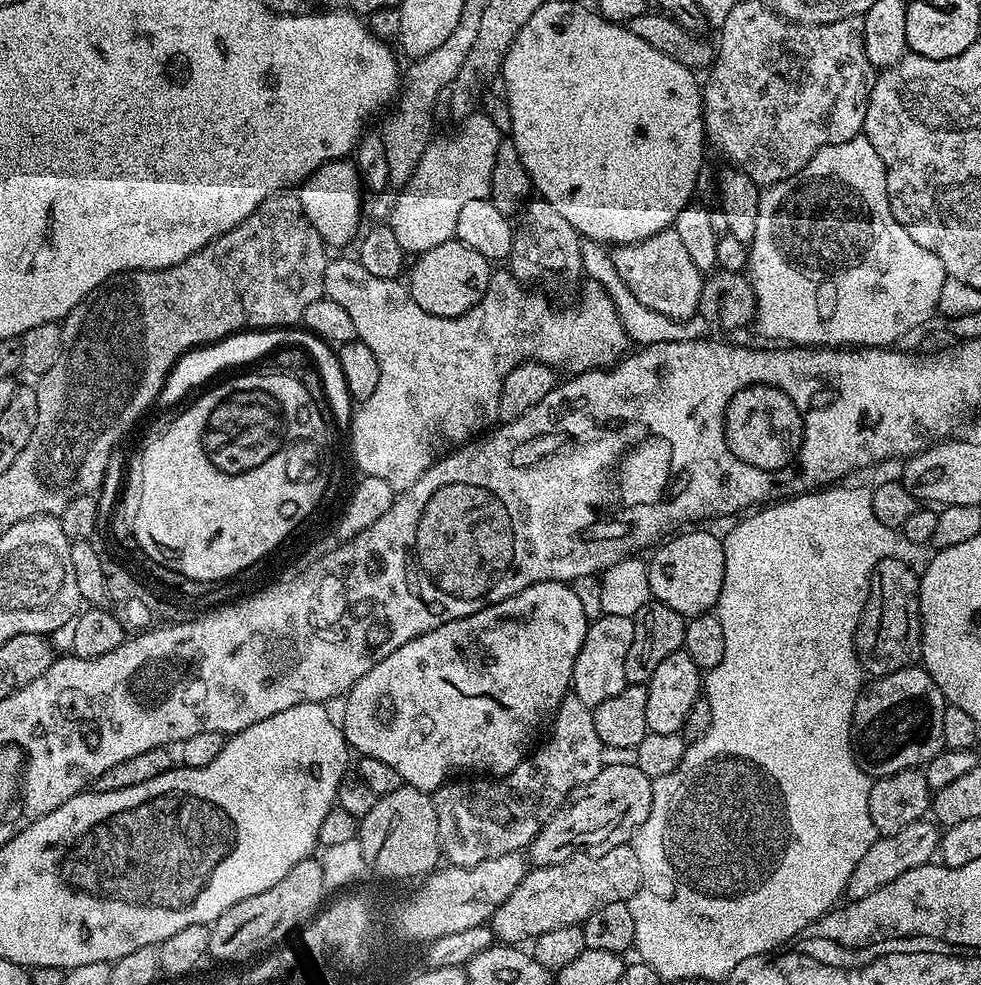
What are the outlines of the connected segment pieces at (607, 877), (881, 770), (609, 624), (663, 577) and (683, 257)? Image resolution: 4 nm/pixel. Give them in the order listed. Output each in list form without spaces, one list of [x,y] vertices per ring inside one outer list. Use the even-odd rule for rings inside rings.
[[[631,843],[614,846],[614,850],[602,852],[599,856],[572,856],[566,862],[558,862],[554,866],[533,867],[522,878],[522,882],[518,882],[514,894],[510,894],[510,898],[506,898],[506,902],[502,902],[502,906],[498,906],[498,910],[492,916],[490,927],[493,937],[499,943],[520,946],[546,934],[546,930],[571,924],[583,925],[584,920],[590,918],[594,910],[598,910],[598,906],[606,906],[606,902],[629,900],[641,882],[642,866],[638,863],[638,854],[634,854]]]
[[[923,667],[903,668],[873,679],[856,699],[852,715],[852,746],[861,770],[867,772],[869,777],[879,778],[894,774],[898,770],[920,768],[929,764],[945,749],[942,738],[942,714],[945,707],[942,690],[938,690],[934,678],[930,678],[930,674],[925,672]]]
[[[600,615],[589,623],[586,630],[586,638],[582,642],[582,650],[578,650],[578,658],[572,667],[571,693],[582,702],[586,702],[588,708],[597,708],[606,698],[614,698],[614,694],[622,694],[622,690],[629,684],[626,678],[626,653],[630,651],[630,642],[634,642],[634,619],[621,615]]]
[[[684,530],[665,539],[651,553],[652,560],[647,561],[651,599],[670,606],[670,610],[685,618],[712,612],[720,600],[724,581],[723,539],[712,532],[692,531],[696,530]]]
[[[675,230],[659,232],[637,244],[617,244],[611,252],[611,271],[622,278],[642,306],[650,306],[650,310],[658,310],[658,314],[666,314],[672,320],[688,320],[697,315],[705,277],[694,266]]]

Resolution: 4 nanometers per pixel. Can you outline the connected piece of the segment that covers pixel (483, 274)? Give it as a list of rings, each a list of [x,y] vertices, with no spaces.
[[[455,238],[417,255],[414,262],[416,262],[416,265],[413,266],[412,273],[410,273],[410,268],[407,273],[407,276],[409,276],[406,276],[408,290],[414,298],[414,302],[418,302],[418,306],[422,306],[422,310],[426,310],[435,316],[461,316],[466,314],[466,310],[473,308],[482,298],[482,294],[486,294],[486,286],[494,271],[490,261],[482,258],[482,254],[478,254],[478,250],[470,250],[470,246],[466,246],[462,241]]]

